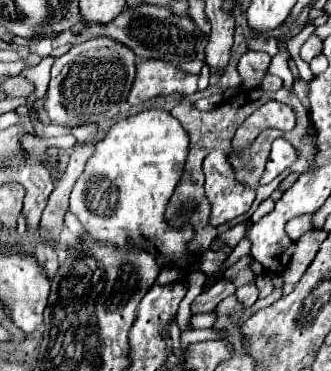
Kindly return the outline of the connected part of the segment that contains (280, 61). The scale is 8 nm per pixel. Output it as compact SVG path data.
M277 40L279 44L279 52L272 57L267 73L276 75L283 80L283 86L286 90L292 90L294 86L294 76L288 66L288 58L290 56L285 41Z

